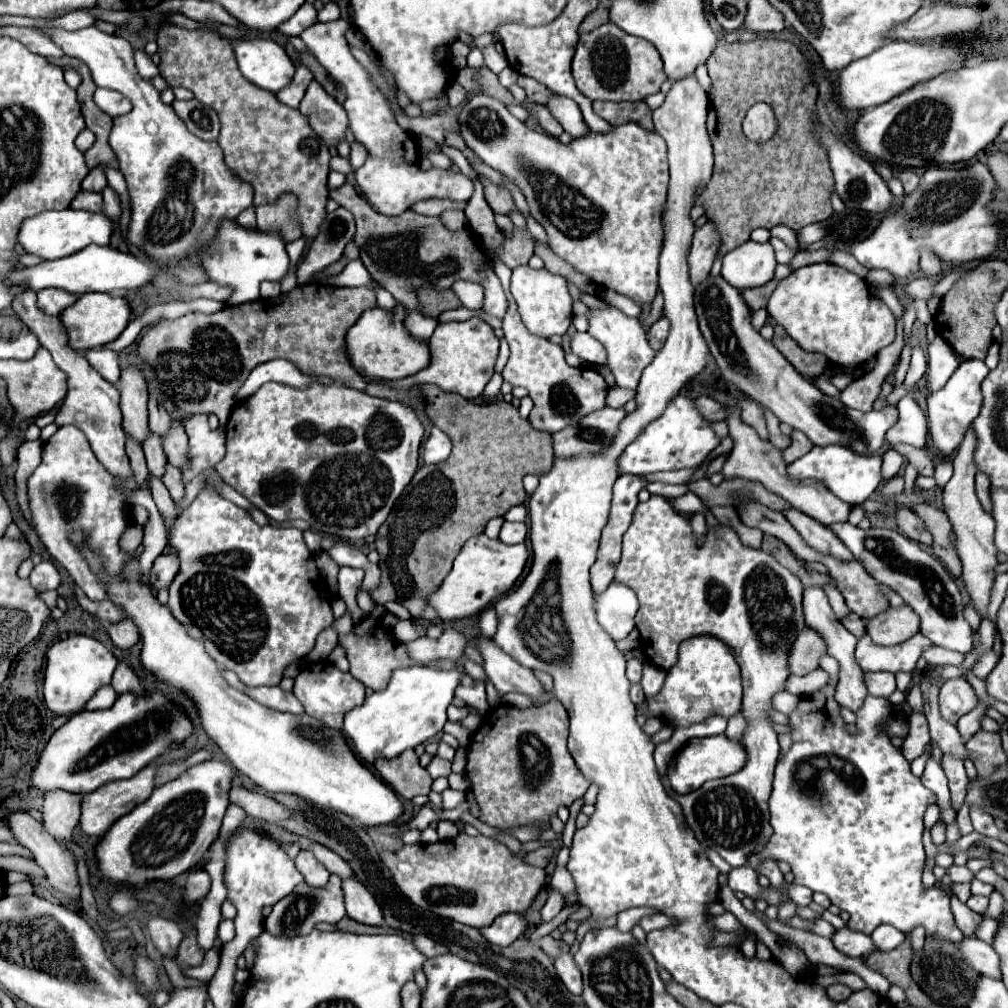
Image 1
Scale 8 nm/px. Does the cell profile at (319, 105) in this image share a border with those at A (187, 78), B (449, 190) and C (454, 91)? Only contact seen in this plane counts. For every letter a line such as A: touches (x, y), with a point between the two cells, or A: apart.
A: touches (308, 121)
B: touches (346, 114)
C: apart

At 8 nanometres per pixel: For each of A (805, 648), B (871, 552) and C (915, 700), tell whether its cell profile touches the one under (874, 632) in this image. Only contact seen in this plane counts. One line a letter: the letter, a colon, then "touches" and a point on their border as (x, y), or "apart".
A: apart
B: touches (915, 615)
C: apart

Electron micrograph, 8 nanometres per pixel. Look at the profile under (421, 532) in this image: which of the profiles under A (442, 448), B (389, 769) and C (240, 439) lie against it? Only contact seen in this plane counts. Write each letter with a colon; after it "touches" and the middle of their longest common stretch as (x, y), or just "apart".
A: touches (450, 442)
B: apart
C: touches (396, 501)

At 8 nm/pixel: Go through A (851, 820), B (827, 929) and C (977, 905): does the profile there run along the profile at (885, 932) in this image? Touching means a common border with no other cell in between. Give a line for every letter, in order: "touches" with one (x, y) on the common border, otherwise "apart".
A: touches (892, 926)
B: apart
C: apart

